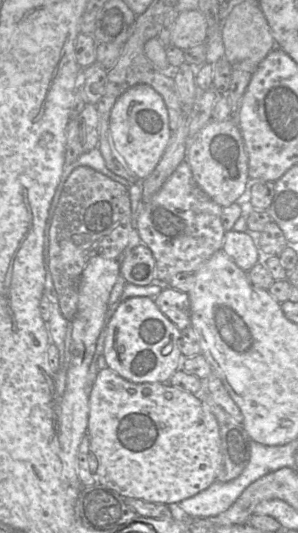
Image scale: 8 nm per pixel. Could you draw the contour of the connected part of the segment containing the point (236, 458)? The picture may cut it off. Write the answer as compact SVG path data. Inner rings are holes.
M204 389L200 393L192 393L197 396L215 416L221 439L221 461L216 475L217 482L230 482L236 479L245 469L250 460L251 441L253 441L243 426L243 422L239 423L226 413L212 398L212 396Z

